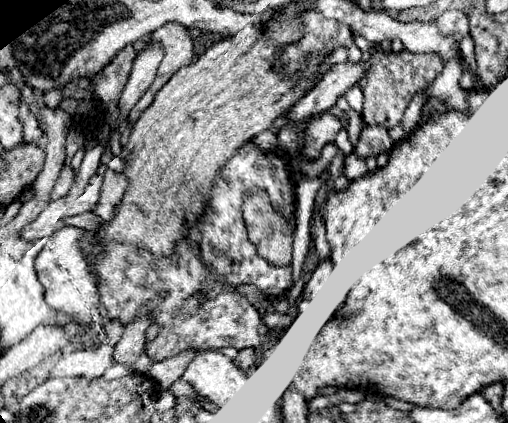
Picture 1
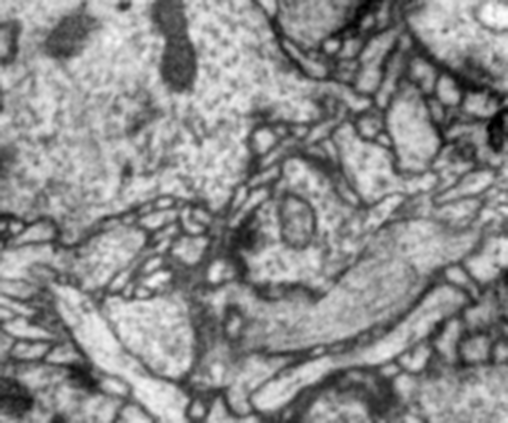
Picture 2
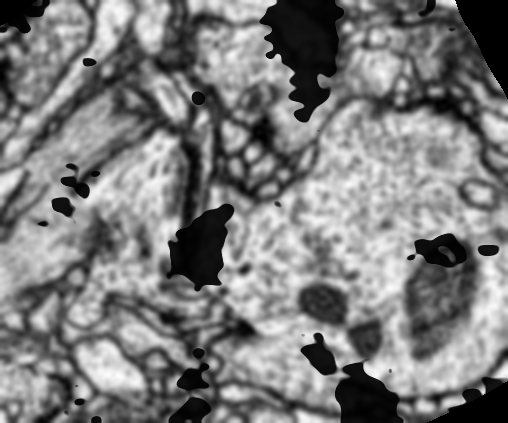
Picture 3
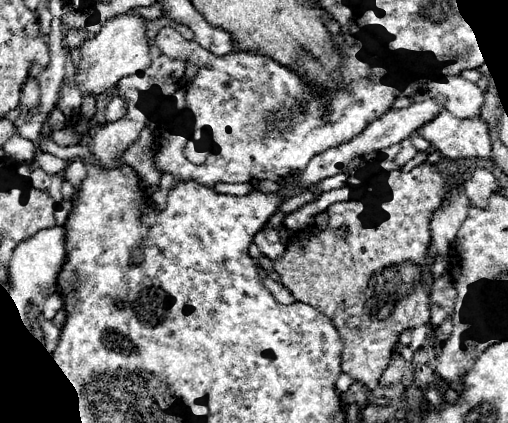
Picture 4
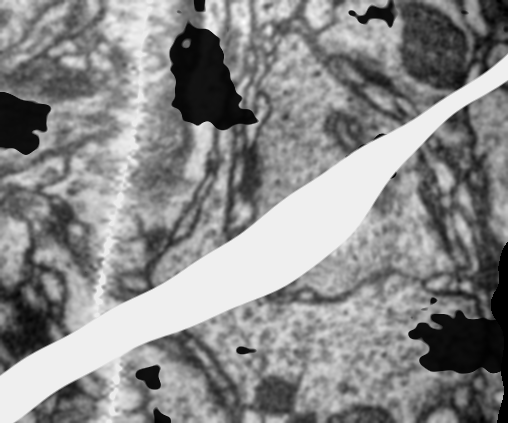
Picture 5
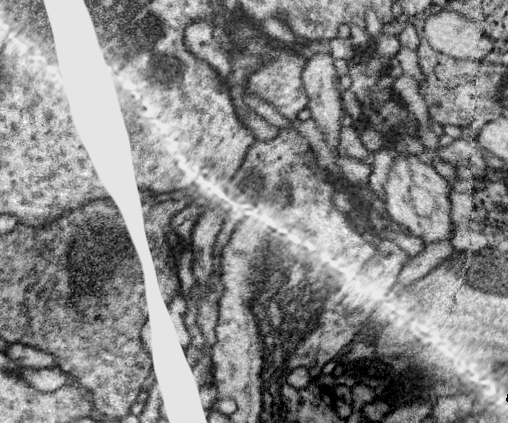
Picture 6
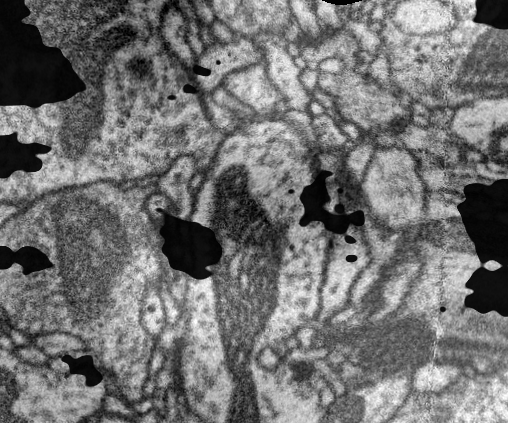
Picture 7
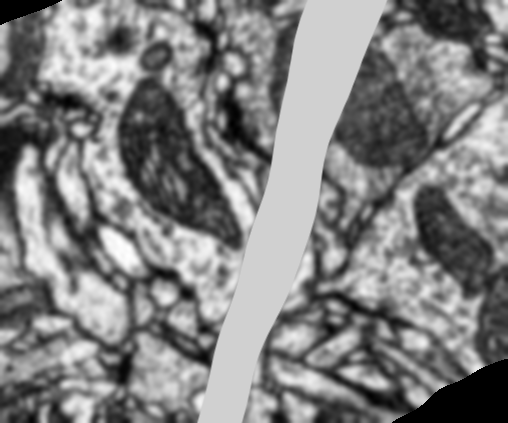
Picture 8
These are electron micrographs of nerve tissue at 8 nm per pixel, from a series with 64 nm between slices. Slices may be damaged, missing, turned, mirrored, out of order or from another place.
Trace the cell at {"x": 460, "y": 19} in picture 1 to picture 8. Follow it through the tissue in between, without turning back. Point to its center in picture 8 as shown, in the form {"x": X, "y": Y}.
{"x": 378, "y": 108}

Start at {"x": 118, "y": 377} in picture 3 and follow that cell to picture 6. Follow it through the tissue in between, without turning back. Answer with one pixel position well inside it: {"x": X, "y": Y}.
{"x": 418, "y": 197}

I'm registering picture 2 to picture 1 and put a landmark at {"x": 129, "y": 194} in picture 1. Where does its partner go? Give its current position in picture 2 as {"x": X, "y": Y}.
{"x": 405, "y": 277}

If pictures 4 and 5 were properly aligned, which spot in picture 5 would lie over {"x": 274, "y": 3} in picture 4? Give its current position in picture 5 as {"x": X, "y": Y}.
{"x": 55, "y": 112}

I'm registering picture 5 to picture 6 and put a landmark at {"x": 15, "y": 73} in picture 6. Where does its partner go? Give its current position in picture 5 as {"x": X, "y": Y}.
{"x": 403, "y": 404}

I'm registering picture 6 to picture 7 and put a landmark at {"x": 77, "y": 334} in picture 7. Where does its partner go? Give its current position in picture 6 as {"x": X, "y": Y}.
{"x": 66, "y": 350}

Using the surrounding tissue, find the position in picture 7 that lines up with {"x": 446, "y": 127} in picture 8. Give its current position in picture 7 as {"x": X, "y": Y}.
{"x": 25, "y": 207}

